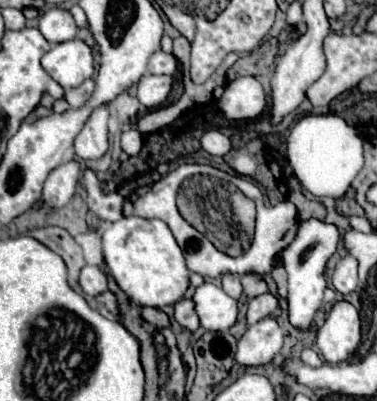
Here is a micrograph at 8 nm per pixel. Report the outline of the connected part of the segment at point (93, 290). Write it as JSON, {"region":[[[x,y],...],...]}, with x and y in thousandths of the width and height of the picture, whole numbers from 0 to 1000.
{"region":[[[223,663],[212,678],[212,713],[223,733],[260,738],[276,723],[286,723],[286,693],[260,663]]]}

